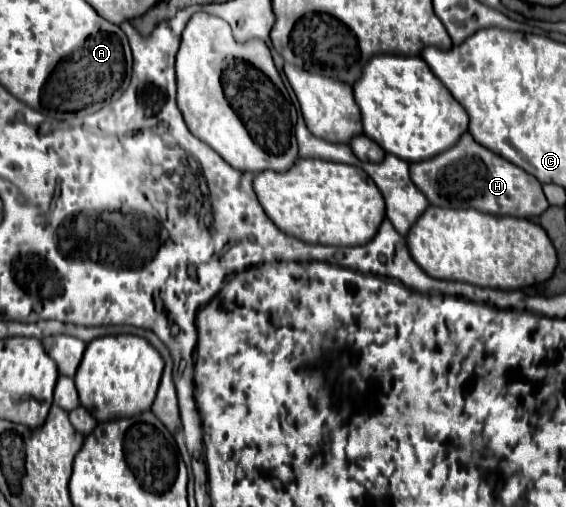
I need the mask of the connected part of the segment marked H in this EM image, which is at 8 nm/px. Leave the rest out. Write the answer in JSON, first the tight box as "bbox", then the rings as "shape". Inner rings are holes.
{"bbox":[410,133,548,219],"shape":[[[464,133],[448,151],[426,161],[410,163],[410,179],[426,195],[430,205],[444,209],[476,209],[490,215],[522,219],[538,217],[548,209],[542,183],[536,177],[482,147],[470,133]]]}

